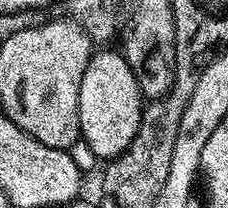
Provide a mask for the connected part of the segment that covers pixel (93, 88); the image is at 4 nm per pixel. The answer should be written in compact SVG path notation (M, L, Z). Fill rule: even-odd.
M96 50L91 56L89 65L85 69L85 77L81 77L81 93L79 94L79 129L82 142L95 155L100 155L103 161L110 161L122 153L133 141L143 116L145 96L137 85L137 77L133 69L123 60L122 54L115 51Z

